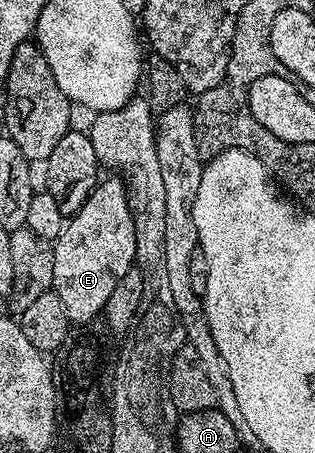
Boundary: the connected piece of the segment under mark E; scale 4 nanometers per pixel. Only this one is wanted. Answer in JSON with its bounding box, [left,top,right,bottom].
[53,178,135,326]

